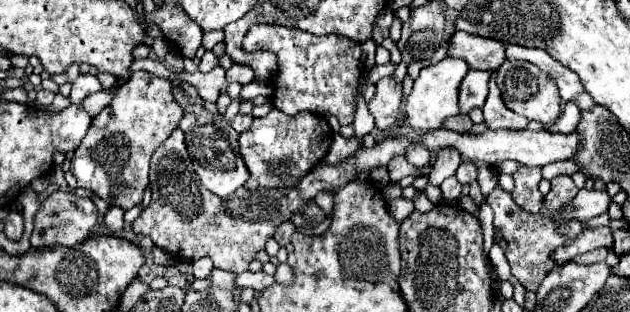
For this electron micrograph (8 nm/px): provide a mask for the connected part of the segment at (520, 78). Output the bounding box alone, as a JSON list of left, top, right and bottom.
[497,61,561,125]

